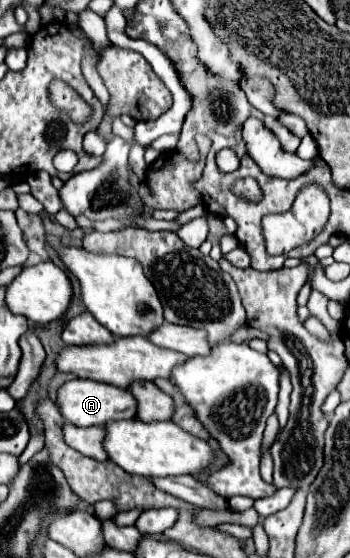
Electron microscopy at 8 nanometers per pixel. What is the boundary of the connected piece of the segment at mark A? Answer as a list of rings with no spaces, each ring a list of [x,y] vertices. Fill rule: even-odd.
[[[82,378],[70,380],[58,390],[58,404],[66,422],[74,426],[104,426],[112,420],[130,420],[136,416],[136,398],[130,390]]]

